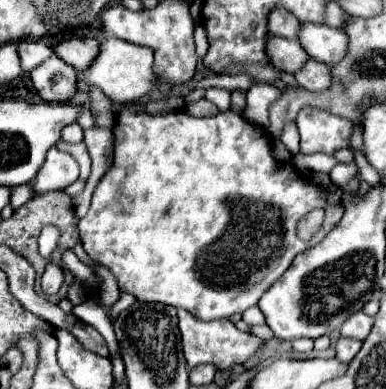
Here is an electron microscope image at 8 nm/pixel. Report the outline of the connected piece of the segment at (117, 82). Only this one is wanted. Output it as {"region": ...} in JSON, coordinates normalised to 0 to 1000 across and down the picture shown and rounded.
{"region":[[[282,95],[262,105],[256,136],[241,152],[241,162],[215,183],[215,208],[231,224],[262,229],[293,265],[324,270],[324,265],[350,265],[360,249],[381,244],[396,219],[407,213],[396,193],[396,131],[365,116],[345,116],[298,95]]]}

